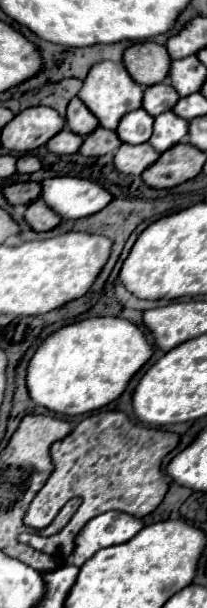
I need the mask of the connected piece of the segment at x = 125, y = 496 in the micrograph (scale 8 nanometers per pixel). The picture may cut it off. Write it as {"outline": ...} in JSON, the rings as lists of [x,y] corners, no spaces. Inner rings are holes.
{"outline":[[[101,411],[87,419],[83,419],[73,433],[65,439],[51,445],[51,457],[55,463],[55,471],[47,479],[45,487],[31,501],[25,523],[35,529],[47,527],[61,507],[73,499],[81,497],[83,503],[73,515],[73,519],[55,535],[41,537],[35,533],[19,535],[19,543],[27,543],[29,547],[65,559],[75,549],[75,537],[85,527],[85,523],[105,511],[123,511],[135,517],[149,515],[165,497],[167,481],[161,479],[161,461],[163,457],[179,445],[179,435],[163,429],[137,427],[129,421],[129,417],[121,411]]]}

